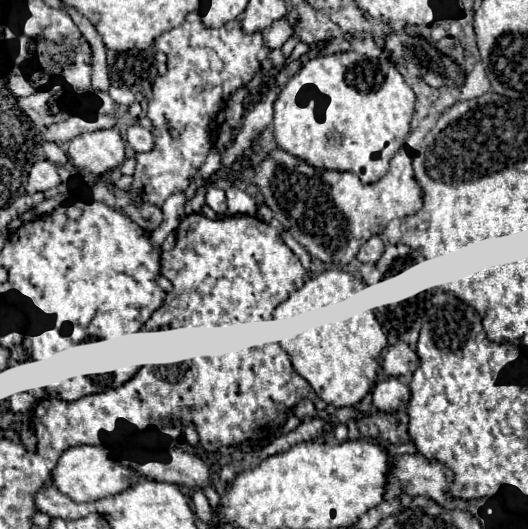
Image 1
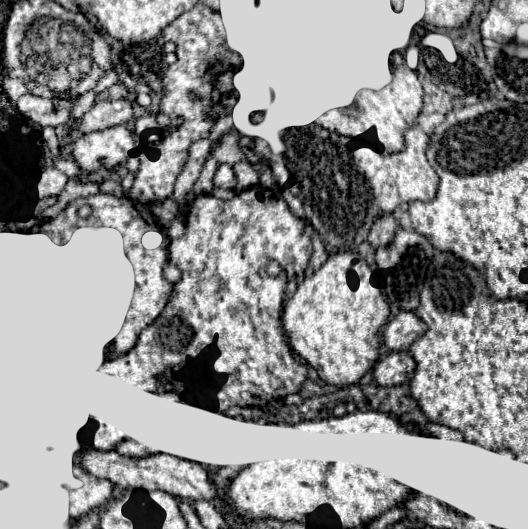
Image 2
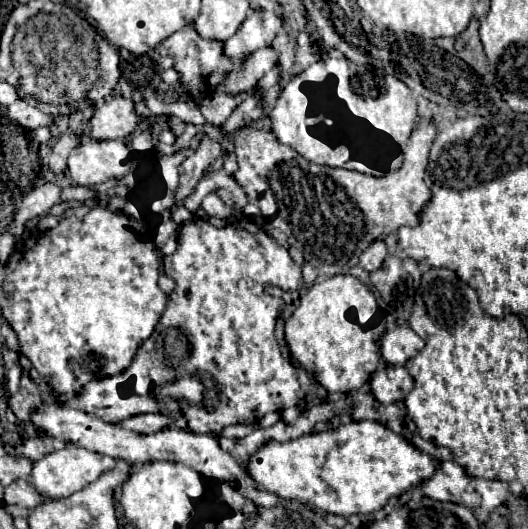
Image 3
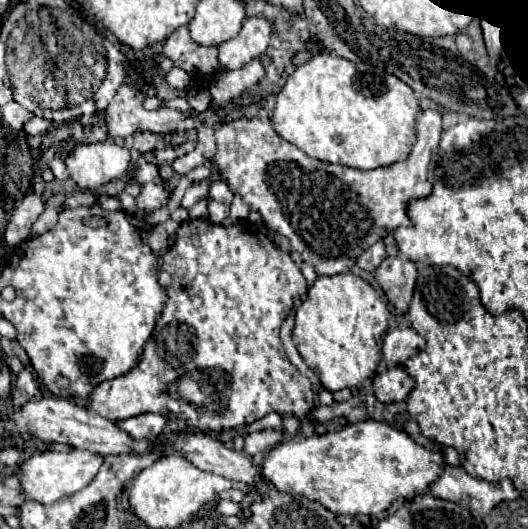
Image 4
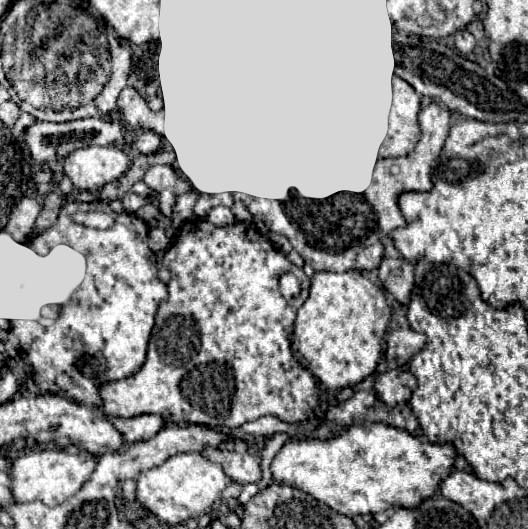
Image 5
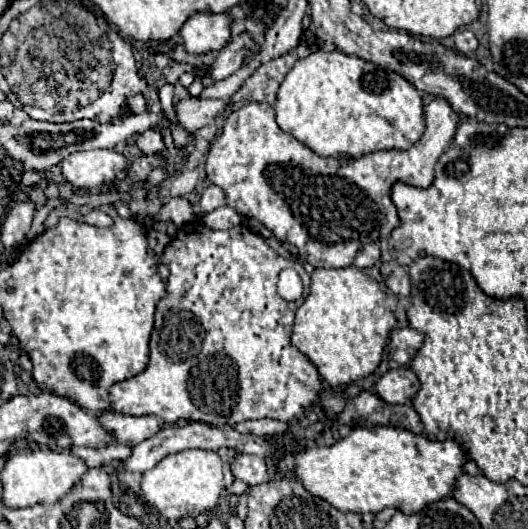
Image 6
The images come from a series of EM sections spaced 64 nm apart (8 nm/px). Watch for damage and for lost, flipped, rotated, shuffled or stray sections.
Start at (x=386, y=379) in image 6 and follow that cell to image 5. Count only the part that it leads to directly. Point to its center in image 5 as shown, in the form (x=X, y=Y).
(x=397, y=386)

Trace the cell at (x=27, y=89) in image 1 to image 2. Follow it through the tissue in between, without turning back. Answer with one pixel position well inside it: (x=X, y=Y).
(x=14, y=87)

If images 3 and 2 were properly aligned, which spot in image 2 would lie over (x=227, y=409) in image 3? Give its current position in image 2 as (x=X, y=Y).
(x=232, y=393)

